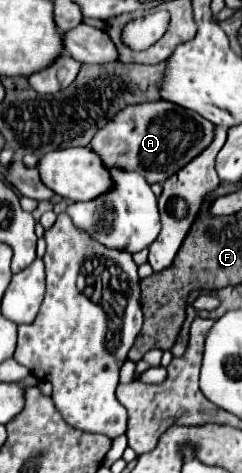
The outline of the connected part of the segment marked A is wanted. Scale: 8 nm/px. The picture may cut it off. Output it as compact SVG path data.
M159 100L123 108L95 134L91 150L103 158L107 168L139 172L151 184L163 184L169 176L177 174L183 166L197 158L213 142L213 136L213 122L205 120L197 112L187 112L173 102Z

